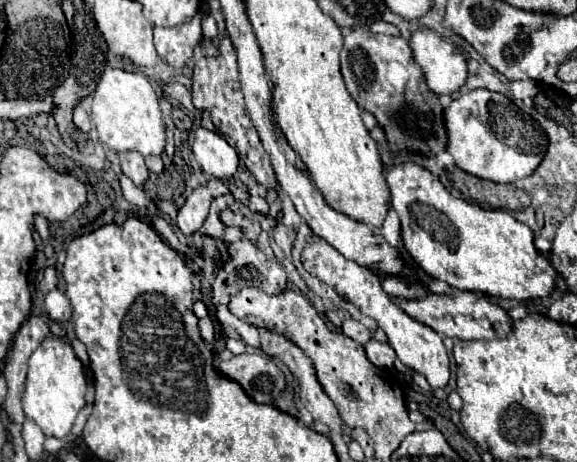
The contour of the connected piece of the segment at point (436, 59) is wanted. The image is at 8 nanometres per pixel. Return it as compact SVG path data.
M421 28L411 36L411 48L417 64L423 68L427 86L435 94L455 94L467 80L467 60L437 32Z

